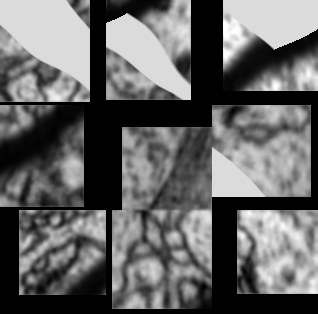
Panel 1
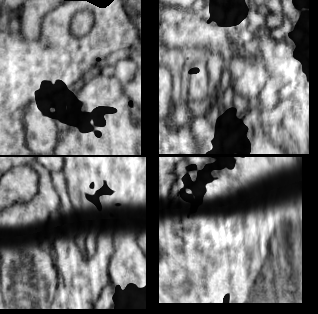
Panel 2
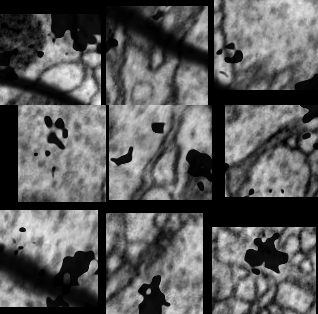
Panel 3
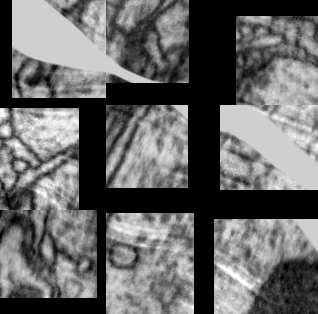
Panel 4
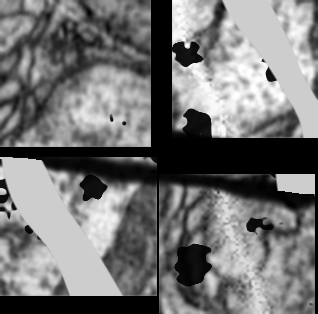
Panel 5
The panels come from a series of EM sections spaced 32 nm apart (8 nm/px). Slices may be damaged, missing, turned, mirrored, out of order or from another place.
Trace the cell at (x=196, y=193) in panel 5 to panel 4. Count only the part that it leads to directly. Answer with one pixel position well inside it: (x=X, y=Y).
(x=1, y=168)

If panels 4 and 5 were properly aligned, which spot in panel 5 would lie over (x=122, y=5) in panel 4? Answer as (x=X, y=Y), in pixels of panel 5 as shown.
(x=2, y=22)

